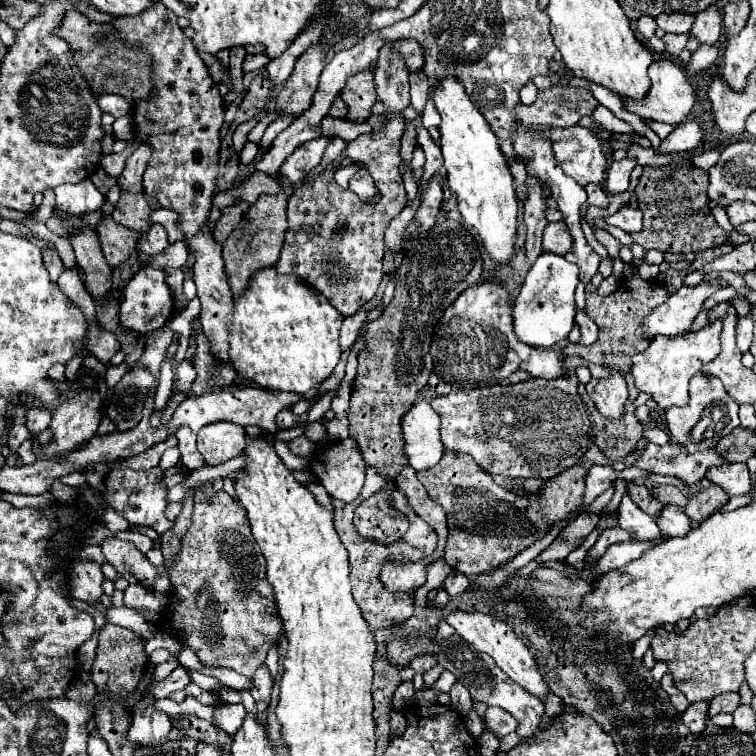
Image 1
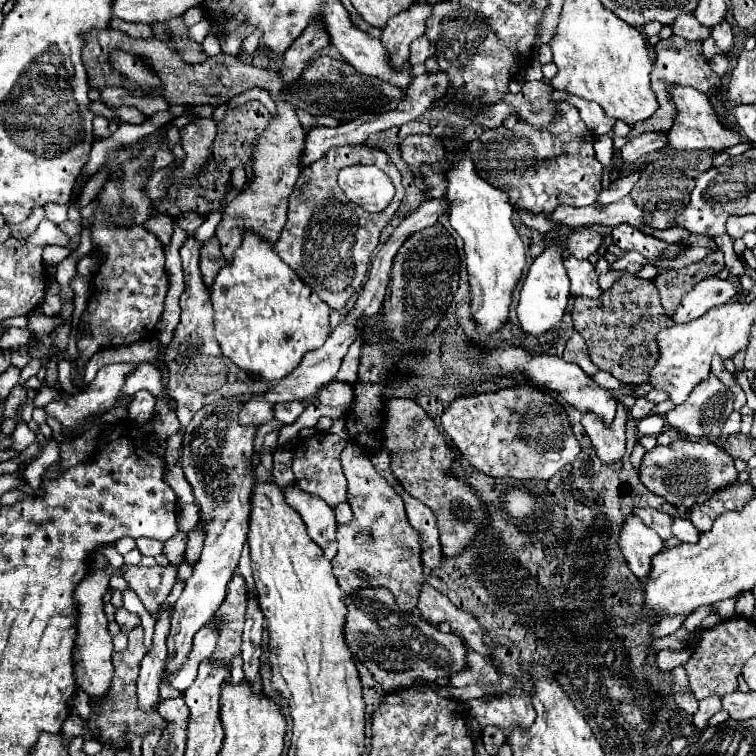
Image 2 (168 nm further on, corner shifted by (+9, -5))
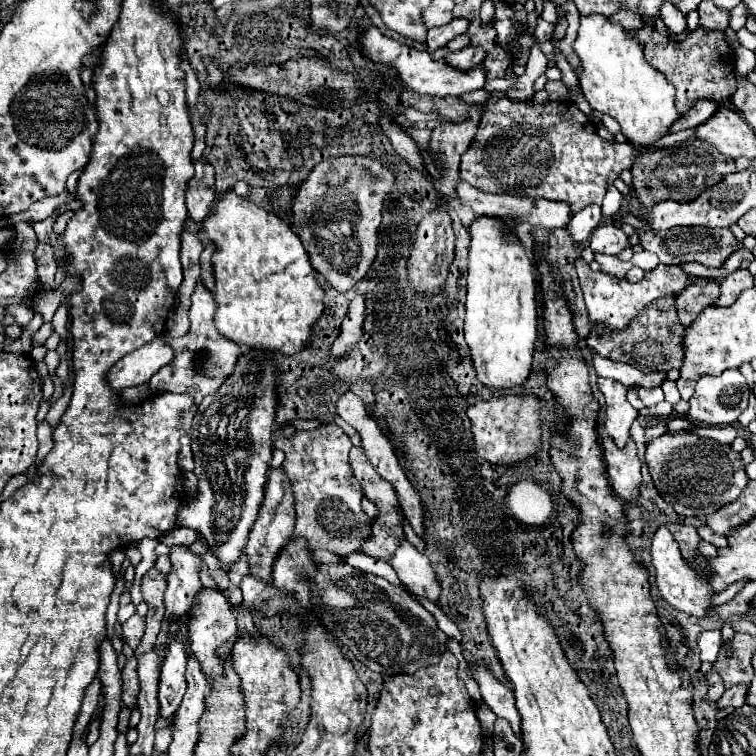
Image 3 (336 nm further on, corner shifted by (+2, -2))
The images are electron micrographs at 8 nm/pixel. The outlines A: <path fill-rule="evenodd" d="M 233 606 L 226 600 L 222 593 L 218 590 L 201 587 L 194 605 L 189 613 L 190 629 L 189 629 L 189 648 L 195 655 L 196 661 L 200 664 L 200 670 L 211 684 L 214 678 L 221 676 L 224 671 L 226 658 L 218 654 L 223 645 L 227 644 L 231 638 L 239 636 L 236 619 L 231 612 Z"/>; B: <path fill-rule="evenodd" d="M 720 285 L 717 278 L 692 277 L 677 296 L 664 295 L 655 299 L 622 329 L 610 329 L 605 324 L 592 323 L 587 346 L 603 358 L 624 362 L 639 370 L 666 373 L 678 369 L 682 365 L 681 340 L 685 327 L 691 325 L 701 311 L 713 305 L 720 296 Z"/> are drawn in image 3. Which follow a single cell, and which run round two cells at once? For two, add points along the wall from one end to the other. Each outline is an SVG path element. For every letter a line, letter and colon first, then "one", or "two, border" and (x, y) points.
A: one
B: two, border (674, 297), (676, 314), (685, 326)

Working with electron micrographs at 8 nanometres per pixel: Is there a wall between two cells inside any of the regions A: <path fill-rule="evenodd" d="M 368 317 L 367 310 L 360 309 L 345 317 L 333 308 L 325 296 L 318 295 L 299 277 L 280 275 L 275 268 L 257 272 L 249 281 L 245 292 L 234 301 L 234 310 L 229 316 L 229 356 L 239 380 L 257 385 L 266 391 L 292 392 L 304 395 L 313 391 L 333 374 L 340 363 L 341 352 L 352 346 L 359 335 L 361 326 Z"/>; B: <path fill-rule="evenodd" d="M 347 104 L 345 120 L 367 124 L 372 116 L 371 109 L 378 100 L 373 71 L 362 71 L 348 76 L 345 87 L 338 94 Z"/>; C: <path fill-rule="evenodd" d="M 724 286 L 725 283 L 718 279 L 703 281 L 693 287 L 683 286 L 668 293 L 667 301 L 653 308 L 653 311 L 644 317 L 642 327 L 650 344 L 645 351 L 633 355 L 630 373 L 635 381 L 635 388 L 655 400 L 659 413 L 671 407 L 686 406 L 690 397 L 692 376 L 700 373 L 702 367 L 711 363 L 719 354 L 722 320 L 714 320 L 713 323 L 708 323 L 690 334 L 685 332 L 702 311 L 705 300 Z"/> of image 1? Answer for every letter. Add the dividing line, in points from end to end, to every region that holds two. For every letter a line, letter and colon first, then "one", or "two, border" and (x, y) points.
A: two, border (343, 320), (339, 329), (339, 344), (342, 350)
B: one
C: two, border (684, 334), (677, 333), (671, 336), (656, 335), (649, 340)

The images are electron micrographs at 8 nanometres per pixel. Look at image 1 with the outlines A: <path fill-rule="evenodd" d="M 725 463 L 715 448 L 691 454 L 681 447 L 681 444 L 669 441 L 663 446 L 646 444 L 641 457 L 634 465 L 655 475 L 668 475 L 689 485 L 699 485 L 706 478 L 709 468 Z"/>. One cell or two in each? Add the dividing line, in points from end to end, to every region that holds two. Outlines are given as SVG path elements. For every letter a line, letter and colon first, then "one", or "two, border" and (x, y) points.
A: one

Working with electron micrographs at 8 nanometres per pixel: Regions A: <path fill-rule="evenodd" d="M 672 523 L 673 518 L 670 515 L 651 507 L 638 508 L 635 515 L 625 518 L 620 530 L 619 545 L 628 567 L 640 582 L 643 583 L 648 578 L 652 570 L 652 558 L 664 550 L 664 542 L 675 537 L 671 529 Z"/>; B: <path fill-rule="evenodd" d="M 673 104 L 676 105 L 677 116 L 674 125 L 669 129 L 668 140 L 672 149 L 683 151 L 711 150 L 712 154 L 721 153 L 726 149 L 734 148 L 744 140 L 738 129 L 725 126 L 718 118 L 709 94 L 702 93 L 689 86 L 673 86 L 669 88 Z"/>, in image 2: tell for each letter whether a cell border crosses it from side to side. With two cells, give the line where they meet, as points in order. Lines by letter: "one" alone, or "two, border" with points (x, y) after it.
A: two, border (634, 515), (640, 518), (664, 541)
B: one

